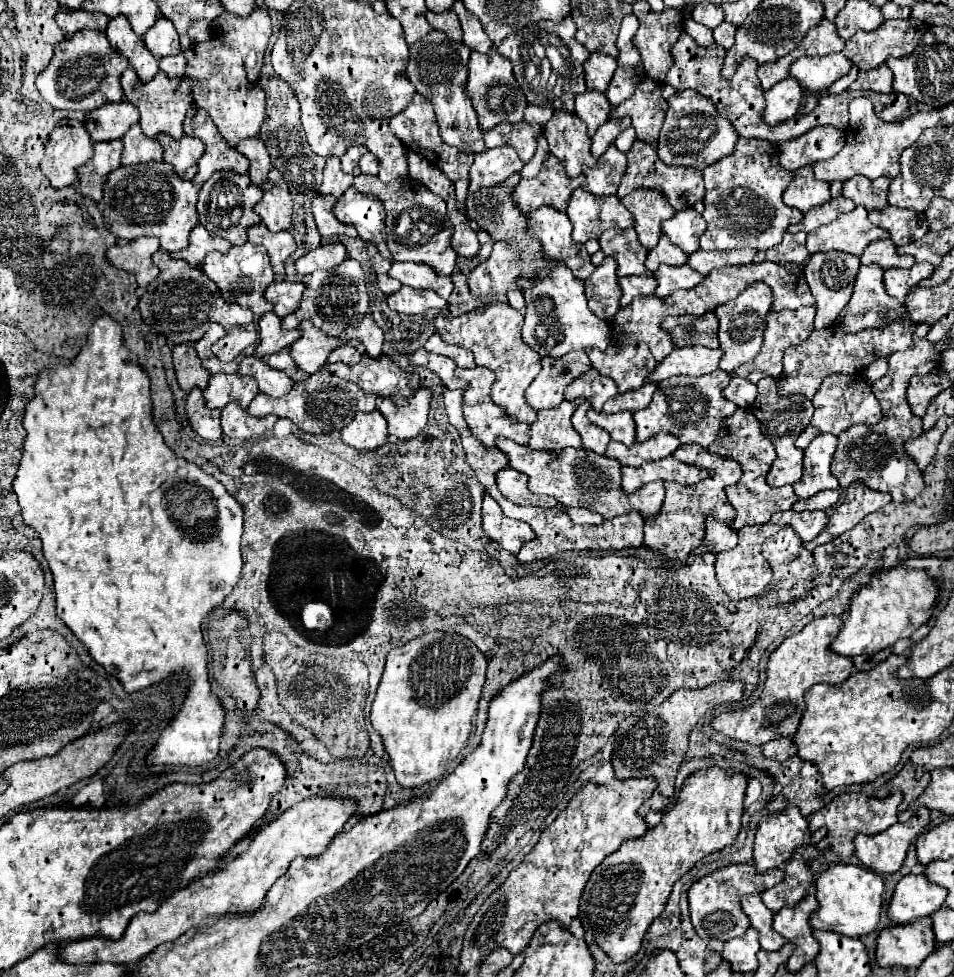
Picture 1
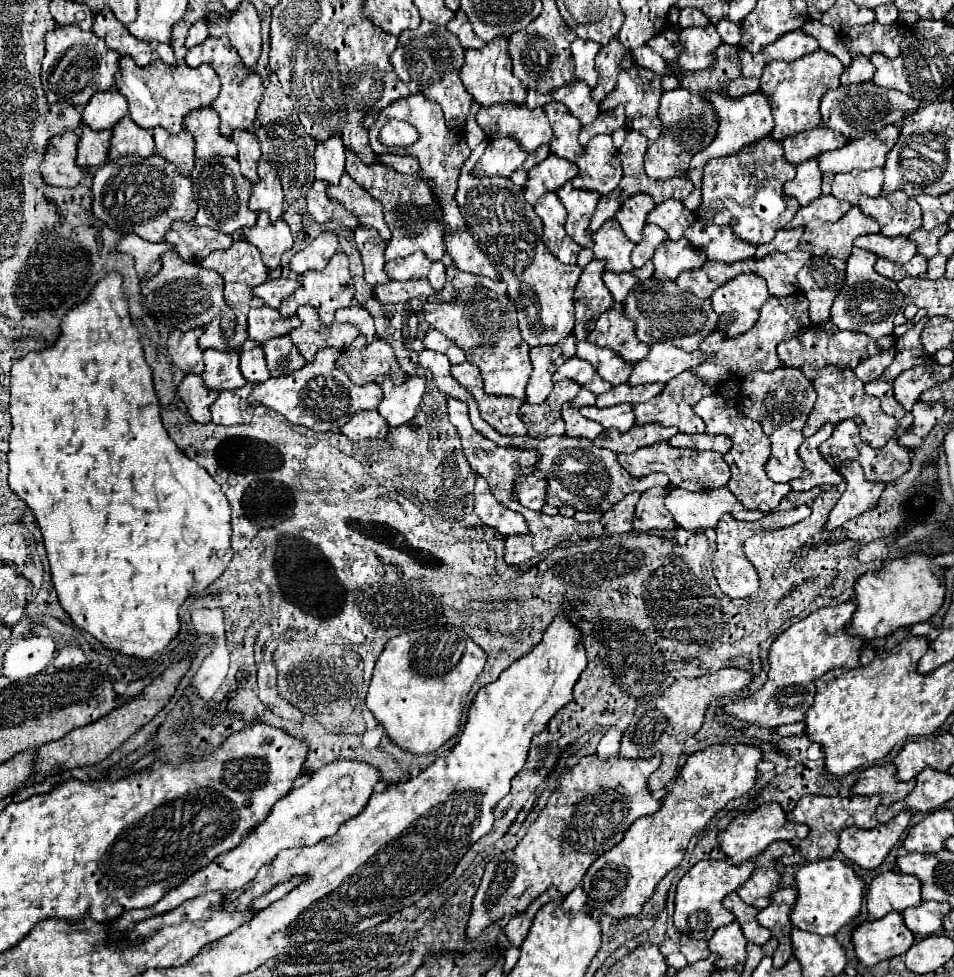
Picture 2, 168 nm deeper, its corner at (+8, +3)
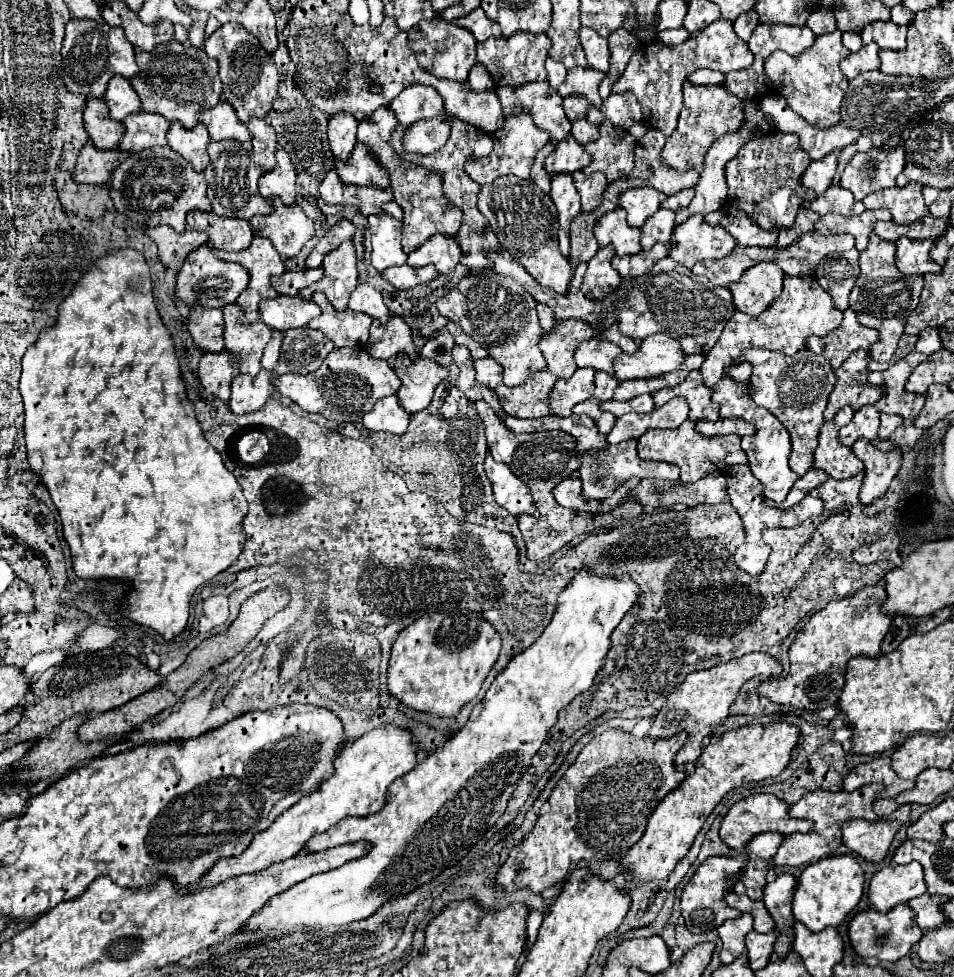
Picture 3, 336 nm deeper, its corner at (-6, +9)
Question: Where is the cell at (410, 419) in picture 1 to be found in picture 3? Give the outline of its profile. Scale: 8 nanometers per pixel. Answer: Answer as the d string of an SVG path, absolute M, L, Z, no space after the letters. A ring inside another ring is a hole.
M396 356L394 372L402 382L398 390L400 404L410 414L424 410L432 400L436 384L448 376L446 366L422 356L418 356L418 360L408 360L408 356Z

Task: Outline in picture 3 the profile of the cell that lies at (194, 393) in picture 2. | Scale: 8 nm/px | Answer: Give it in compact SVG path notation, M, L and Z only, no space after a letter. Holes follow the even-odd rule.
M206 352L200 360L198 378L200 384L214 396L222 398L224 402L230 400L230 382L238 376L240 370L232 364L232 356L228 352Z

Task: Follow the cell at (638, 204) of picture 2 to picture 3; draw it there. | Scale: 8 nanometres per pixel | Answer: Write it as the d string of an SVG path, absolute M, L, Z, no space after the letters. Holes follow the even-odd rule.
M632 188L632 190L626 190L620 200L618 200L618 206L624 208L628 212L628 224L630 226L636 226L640 228L644 224L644 220L648 216L652 216L660 204L666 200L666 196L658 190L652 190L652 188Z

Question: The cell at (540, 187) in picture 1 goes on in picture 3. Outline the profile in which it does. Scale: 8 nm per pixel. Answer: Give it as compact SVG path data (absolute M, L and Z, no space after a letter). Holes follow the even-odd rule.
M568 134L566 140L556 142L554 152L546 158L546 170L550 174L572 174L576 170L586 168L586 164L590 162L590 154L584 150L582 144L576 144L574 136Z

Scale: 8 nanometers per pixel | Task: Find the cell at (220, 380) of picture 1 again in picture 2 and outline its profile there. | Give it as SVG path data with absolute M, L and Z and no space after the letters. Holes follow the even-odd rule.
M206 350L204 362L206 362L206 368L202 372L202 380L204 380L204 386L208 386L210 390L222 392L222 390L242 388L246 384L238 366L240 364L238 354Z

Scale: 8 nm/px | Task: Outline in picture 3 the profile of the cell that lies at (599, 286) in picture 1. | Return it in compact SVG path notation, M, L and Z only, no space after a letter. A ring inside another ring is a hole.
M604 246L588 262L588 270L584 274L584 282L582 282L582 288L580 288L584 296L598 300L598 298L606 296L608 292L612 292L612 288L618 288L620 274L610 264L612 256L614 256L612 248Z

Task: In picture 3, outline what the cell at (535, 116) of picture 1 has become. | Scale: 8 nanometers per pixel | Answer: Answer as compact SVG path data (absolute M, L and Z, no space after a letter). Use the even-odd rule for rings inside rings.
M548 58L546 60L546 70L548 70L548 82L552 88L558 88L562 82L564 82L564 76L566 76L566 68L564 64Z

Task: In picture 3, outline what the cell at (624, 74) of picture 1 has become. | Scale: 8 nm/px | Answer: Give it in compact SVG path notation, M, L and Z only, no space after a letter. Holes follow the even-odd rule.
M618 28L616 32L612 32L612 36L608 36L608 44L610 44L610 70L606 74L606 78L600 84L600 96L602 100L606 100L612 92L612 84L622 76L630 56L636 52L640 40L636 38L634 32L622 30Z

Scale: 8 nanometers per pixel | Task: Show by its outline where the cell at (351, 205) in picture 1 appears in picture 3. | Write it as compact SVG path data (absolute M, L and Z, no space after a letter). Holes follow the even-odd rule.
M358 142L346 162L334 160L334 164L344 184L388 188L388 172L384 172L384 166L372 156L372 152L368 152L366 144Z

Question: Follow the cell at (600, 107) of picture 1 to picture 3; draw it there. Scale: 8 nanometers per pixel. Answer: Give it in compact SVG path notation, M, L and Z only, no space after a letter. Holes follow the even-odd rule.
M570 68L566 74L566 80L560 84L558 94L568 96L568 94L582 94L588 98L590 104L600 108L602 98L598 96L598 86L606 74L598 72L594 68Z

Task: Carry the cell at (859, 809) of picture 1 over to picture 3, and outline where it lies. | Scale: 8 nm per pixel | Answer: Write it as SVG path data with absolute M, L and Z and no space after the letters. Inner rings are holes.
M866 784L864 788L858 788L854 792L808 792L804 794L790 810L788 816L792 818L808 818L814 820L814 826L808 834L788 834L778 852L772 858L774 866L802 866L802 864L812 864L818 862L820 858L826 858L836 852L836 848L842 844L842 834L840 828L844 822L850 818L866 818L866 820L876 820L878 816L872 810L872 802L876 800L876 794L884 790L882 784Z

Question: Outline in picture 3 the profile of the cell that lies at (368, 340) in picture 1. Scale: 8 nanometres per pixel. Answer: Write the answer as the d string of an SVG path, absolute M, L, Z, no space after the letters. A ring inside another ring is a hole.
M358 284L356 286L356 290L350 296L348 308L362 312L362 314L368 314L370 318L380 320L382 324L386 324L388 318L390 318L390 310L386 308L382 294L370 284Z

